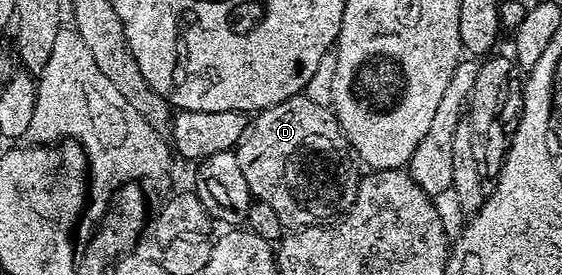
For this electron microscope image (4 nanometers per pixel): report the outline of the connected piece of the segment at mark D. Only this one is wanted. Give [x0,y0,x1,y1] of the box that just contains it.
[233,94,360,230]

